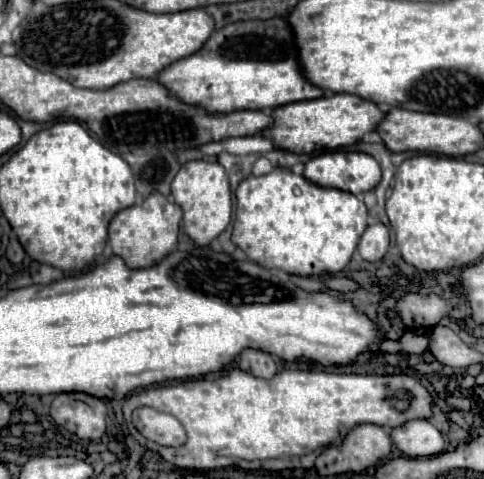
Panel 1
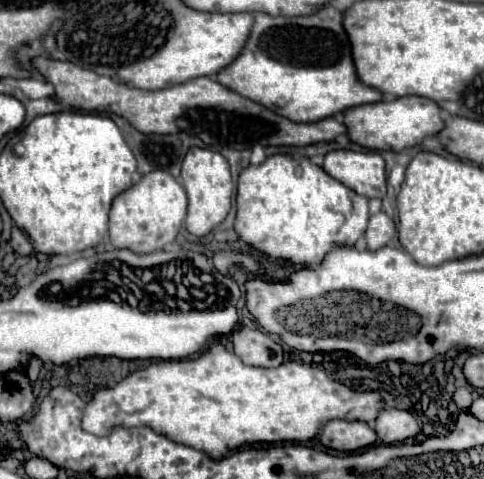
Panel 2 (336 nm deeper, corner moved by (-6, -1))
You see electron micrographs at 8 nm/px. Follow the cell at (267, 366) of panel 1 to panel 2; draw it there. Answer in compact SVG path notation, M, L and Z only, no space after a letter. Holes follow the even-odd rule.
M239 327L233 333L233 349L245 365L255 367L279 367L285 359L283 347L279 341L259 329Z

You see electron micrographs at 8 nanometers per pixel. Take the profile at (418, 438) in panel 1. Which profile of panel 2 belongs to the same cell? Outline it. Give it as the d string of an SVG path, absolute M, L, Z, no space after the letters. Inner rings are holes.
M383 409L377 415L375 431L383 443L403 443L405 439L421 433L417 419L409 411L401 409Z

